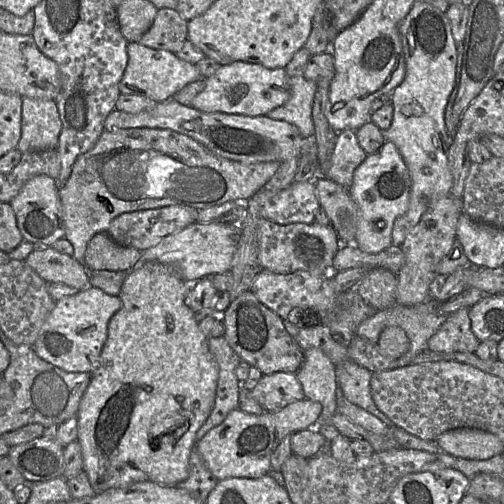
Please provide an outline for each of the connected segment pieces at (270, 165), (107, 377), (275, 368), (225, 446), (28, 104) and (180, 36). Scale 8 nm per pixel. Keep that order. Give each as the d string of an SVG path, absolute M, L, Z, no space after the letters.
M104 129L94 147L76 159L68 180L60 187L65 238L74 248L73 257L85 266L84 257L89 241L95 234L107 232L110 223L119 215L171 205L200 210L228 201L246 202L270 180L280 164L277 161L245 164L223 158L193 138L170 129Z
M157 261L140 263L127 272L119 294L122 306L109 321L106 343L97 361L97 367L91 373L91 382L81 398L77 413L77 440L82 449L83 471L86 472L96 494L111 488L120 488L143 481L152 481L165 486L176 486L189 476L189 458L195 437L213 409L218 380L218 365L209 350L208 338L199 330L195 319L196 314L185 303L190 285L192 284L184 281L174 267Z
M247 290L232 300L228 308L220 314L230 347L240 359L258 368L263 375L275 372L294 373L303 363L303 351L285 330L283 320L263 305L256 296Z
M307 398L262 415L248 414L238 408L231 411L221 424L211 429L200 440L197 449L217 480L230 477L260 478L269 474L270 457L280 441L288 434L311 430L322 411L321 403Z
M22 97L21 138L17 146L22 153L57 149L61 131L55 100Z
M158 9L151 27L141 36L138 43L143 46L178 52L187 40L188 21L175 9Z

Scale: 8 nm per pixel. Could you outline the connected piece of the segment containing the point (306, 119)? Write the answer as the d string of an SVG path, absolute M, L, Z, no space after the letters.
M304 76L290 78L290 97L288 101L266 114L274 120L283 120L295 125L303 137L314 135L312 105L316 82Z

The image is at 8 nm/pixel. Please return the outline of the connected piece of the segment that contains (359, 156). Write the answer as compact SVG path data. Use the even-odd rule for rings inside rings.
M343 130L338 132L332 157L329 161L327 173L322 173L320 177L326 177L349 188L352 184L355 169L365 160L367 154L359 145L356 138L356 130Z

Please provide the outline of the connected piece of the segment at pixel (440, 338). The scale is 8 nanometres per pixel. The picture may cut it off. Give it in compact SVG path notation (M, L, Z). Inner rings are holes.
M460 308L447 319L428 340L428 349L434 352L473 353L479 345L471 330L469 308Z

